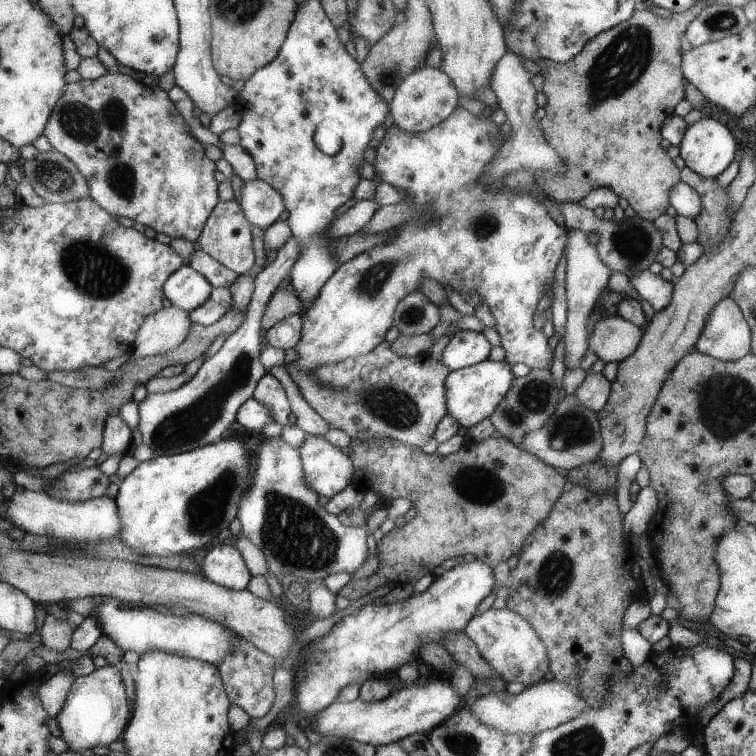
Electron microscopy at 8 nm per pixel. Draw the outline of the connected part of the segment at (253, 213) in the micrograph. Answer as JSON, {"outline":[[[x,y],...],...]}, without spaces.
{"outline":[[[257,178],[243,181],[239,190],[239,204],[246,219],[263,231],[273,224],[285,209],[283,196],[270,184]]]}

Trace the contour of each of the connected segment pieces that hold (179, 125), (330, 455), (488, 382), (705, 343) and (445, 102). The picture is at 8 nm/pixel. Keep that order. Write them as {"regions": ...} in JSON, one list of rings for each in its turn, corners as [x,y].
{"regions":[[[[115,71],[110,73],[107,72],[104,75],[91,80],[85,80],[81,78],[78,81],[67,83],[65,94],[61,96],[59,102],[55,105],[55,110],[52,112],[50,122],[47,123],[44,134],[55,150],[66,154],[79,167],[79,170],[85,175],[85,178],[87,178],[89,197],[93,199],[102,209],[106,209],[106,211],[108,213],[111,213],[114,217],[125,216],[125,218],[129,218],[129,220],[133,220],[133,222],[139,222],[139,224],[143,224],[143,226],[149,226],[149,228],[152,228],[156,233],[161,232],[163,234],[166,234],[171,238],[169,246],[174,249],[174,251],[180,257],[188,260],[188,262],[184,263],[184,265],[189,264],[189,256],[191,256],[192,251],[195,250],[195,243],[197,242],[196,239],[201,234],[202,228],[205,226],[205,222],[210,216],[210,212],[213,210],[215,204],[218,203],[217,182],[215,182],[215,178],[213,178],[213,174],[215,174],[215,164],[213,164],[213,162],[211,162],[211,160],[209,160],[209,158],[205,156],[205,152],[203,152],[203,143],[199,142],[196,138],[193,138],[193,136],[191,136],[189,127],[186,127],[186,122],[183,120],[181,114],[177,112],[177,109],[175,108],[173,102],[171,102],[171,99],[168,97],[166,90],[163,90],[158,86],[148,87],[147,85],[141,84],[139,81],[136,81],[130,74],[116,73]]],[[[305,434],[301,446],[302,469],[306,483],[321,496],[331,498],[354,478],[353,461],[322,435]]],[[[485,359],[474,365],[450,371],[445,380],[447,414],[450,414],[459,426],[468,430],[497,410],[500,400],[503,400],[506,392],[510,390],[513,380],[514,377],[505,360]]],[[[727,296],[711,309],[693,348],[720,361],[734,361],[750,352],[750,340],[750,327],[741,309]]],[[[425,65],[412,70],[399,81],[393,98],[388,102],[392,124],[410,133],[427,130],[452,113],[456,107],[457,96],[455,85],[440,68]]]]}

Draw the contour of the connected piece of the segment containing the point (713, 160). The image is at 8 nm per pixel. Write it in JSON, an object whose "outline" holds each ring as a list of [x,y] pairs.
{"outline":[[[710,117],[687,124],[678,144],[678,155],[684,160],[684,166],[712,179],[733,160],[735,150],[731,132]]]}

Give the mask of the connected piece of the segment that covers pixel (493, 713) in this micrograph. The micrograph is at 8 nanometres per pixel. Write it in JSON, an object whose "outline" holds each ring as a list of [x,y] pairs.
{"outline":[[[543,679],[530,687],[526,687],[523,692],[516,695],[503,691],[491,692],[477,698],[469,697],[465,704],[487,726],[499,729],[504,733],[525,733],[531,736],[571,720],[583,711],[583,708],[587,708],[587,705],[571,685],[555,679]]]}

